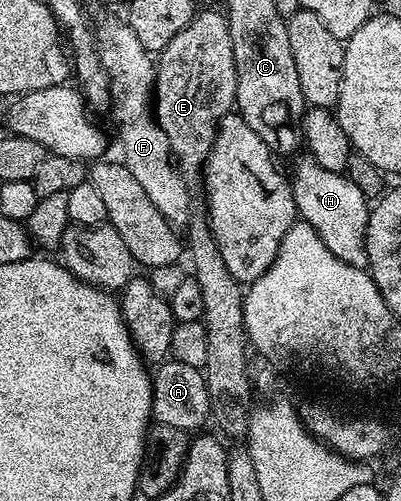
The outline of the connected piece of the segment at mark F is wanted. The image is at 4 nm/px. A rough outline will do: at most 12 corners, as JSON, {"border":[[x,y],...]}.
{"border":[[127,21],[94,26],[116,125],[130,168],[173,228],[190,189],[154,117],[156,62]]}

